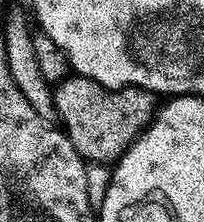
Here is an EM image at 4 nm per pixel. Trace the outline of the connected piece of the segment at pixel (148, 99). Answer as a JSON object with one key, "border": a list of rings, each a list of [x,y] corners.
{"border":[[[78,74],[68,76],[53,92],[53,106],[57,114],[59,112],[63,118],[62,127],[75,149],[87,162],[115,162],[120,156],[124,156],[131,144],[139,139],[139,136],[155,119],[157,113],[155,100],[157,100],[156,93],[144,88],[106,88],[98,84],[96,80],[90,80],[89,77]]]}

